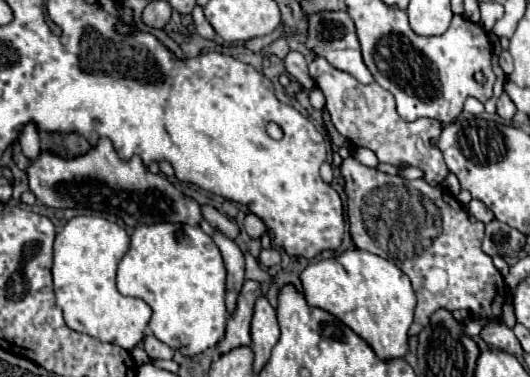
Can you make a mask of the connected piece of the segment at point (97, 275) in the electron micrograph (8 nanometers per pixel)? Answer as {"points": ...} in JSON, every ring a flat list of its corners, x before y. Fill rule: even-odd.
{"points":[[72,217,54,241,54,293,56,305,64,313,70,329,92,335,100,341,114,343,130,351,144,339,152,309,134,297,126,297,116,289,116,267,130,247,128,233,102,217]]}

